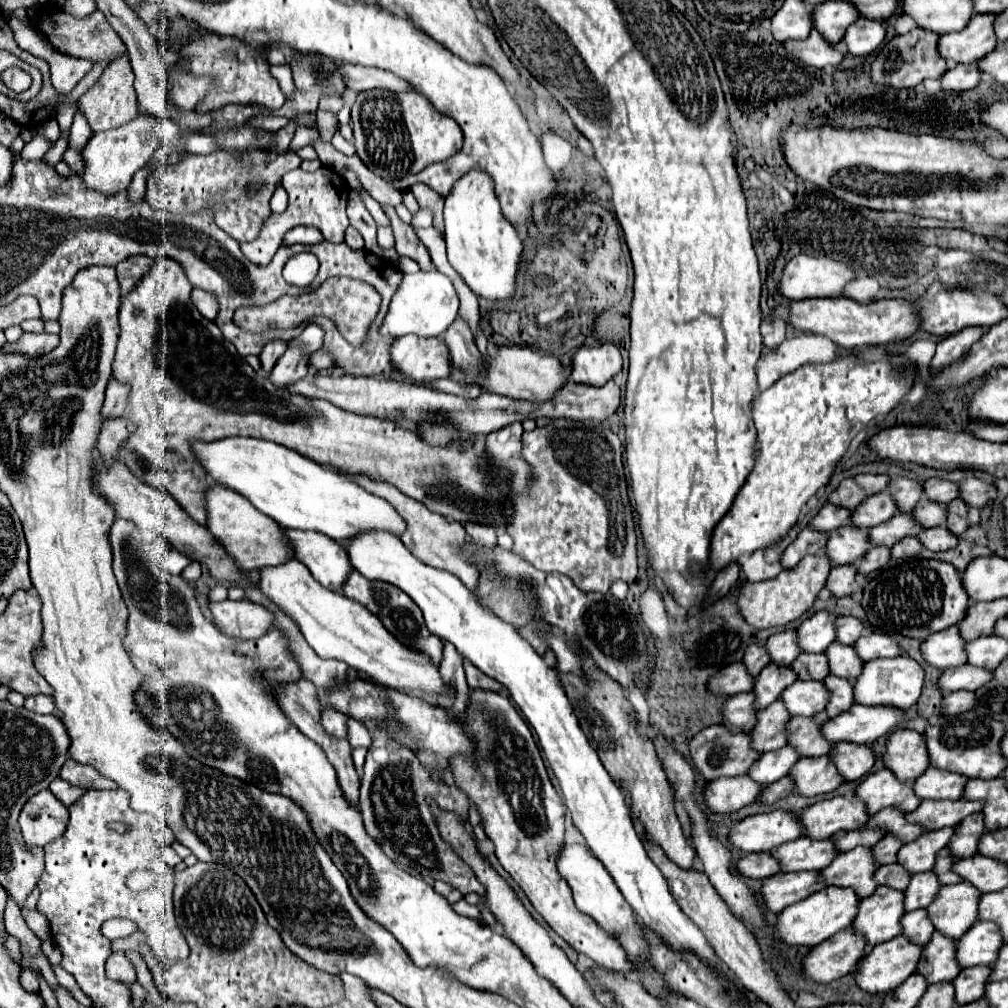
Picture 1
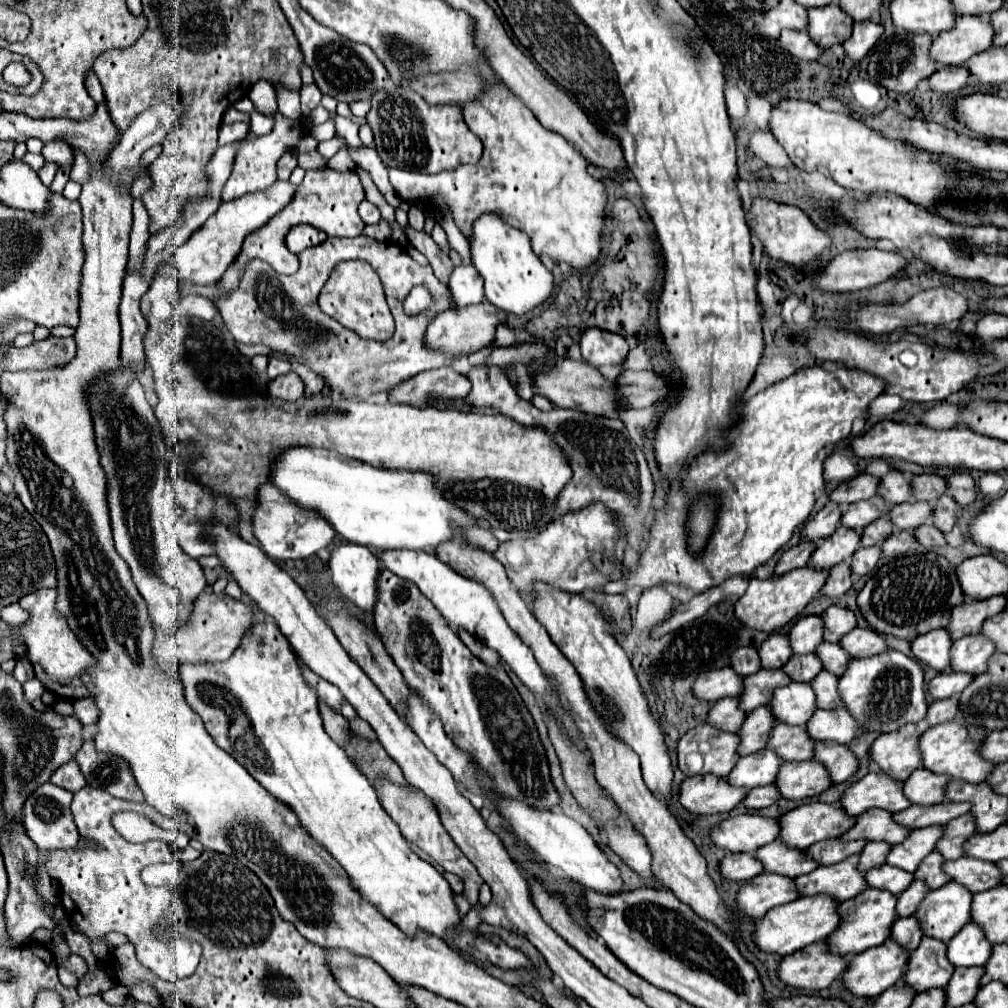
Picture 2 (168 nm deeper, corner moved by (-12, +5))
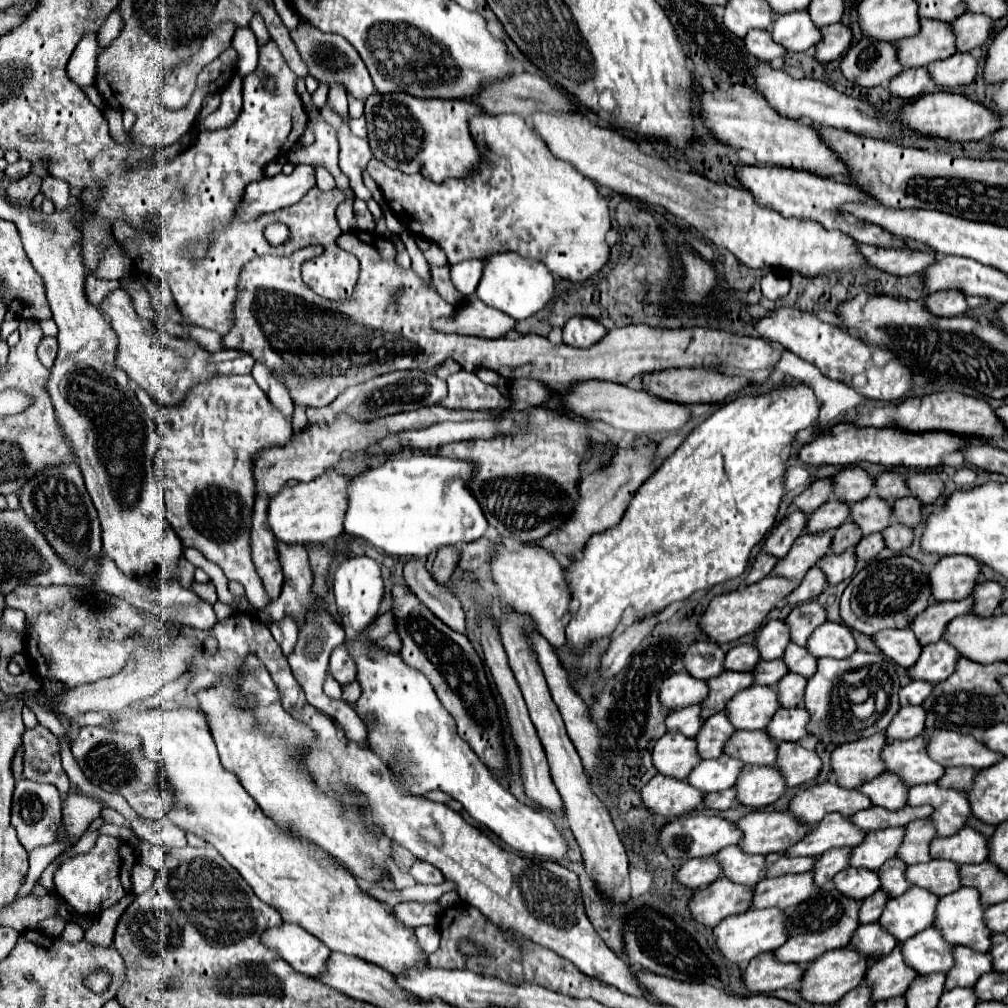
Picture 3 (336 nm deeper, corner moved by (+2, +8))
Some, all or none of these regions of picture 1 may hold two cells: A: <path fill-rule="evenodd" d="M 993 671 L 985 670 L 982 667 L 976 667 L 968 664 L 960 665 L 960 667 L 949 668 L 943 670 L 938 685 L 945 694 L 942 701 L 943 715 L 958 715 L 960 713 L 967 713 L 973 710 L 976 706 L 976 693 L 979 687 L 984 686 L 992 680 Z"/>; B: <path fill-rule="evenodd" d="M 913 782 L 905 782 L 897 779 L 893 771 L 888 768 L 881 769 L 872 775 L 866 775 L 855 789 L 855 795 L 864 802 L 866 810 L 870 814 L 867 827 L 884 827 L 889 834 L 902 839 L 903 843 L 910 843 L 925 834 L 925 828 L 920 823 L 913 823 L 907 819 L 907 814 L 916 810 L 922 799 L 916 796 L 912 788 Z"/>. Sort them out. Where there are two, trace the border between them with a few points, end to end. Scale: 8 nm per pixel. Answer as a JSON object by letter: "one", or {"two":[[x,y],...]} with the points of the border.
{"A":{"two":[[974,691],[961,689],[945,694]]},"B":{"two":[[907,813],[895,806],[885,806],[870,816]]}}

